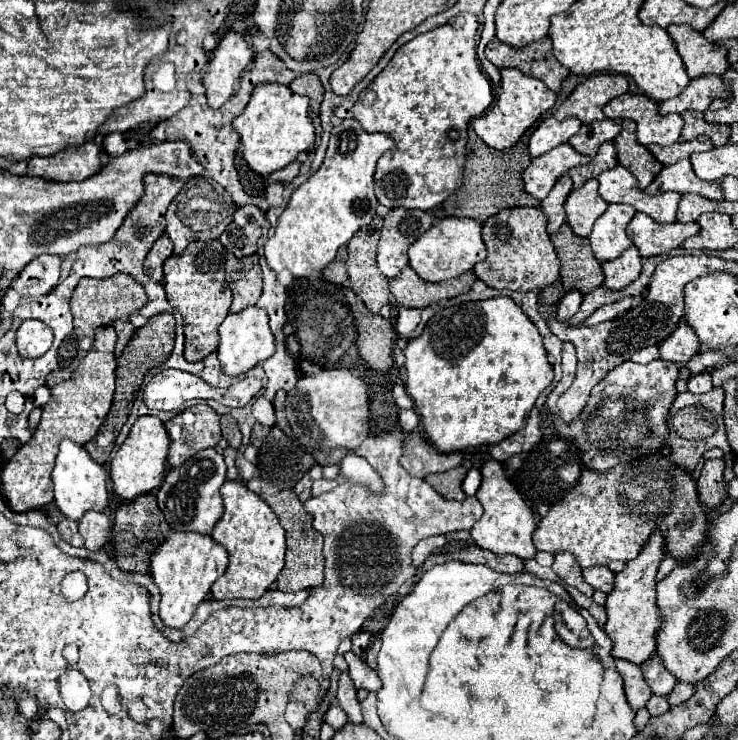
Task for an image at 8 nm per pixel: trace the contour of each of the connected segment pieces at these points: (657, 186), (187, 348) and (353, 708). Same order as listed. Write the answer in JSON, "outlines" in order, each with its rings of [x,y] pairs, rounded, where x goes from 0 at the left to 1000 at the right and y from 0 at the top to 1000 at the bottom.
{"outlines":[[[[932,214],[919,216],[911,224],[900,224],[894,230],[894,235],[883,243],[883,249],[875,254],[875,262],[894,262],[894,259],[905,259],[905,257],[913,257],[921,262],[938,259],[938,262],[946,262],[946,265],[954,265],[962,270],[978,270],[976,249],[949,243],[940,235]]],[[[295,324],[263,327],[247,343],[233,343],[222,357],[222,389],[233,416],[249,430],[249,484],[268,489],[295,470],[295,441],[309,427],[314,395],[304,378],[306,335]]],[[[466,908],[466,911],[461,914],[455,943],[458,943],[461,957],[472,965],[472,973],[480,976],[480,978],[491,978],[488,949],[485,949],[485,943],[482,943],[482,930],[480,930],[480,922],[477,922],[477,916],[472,914],[472,908]]]]}

